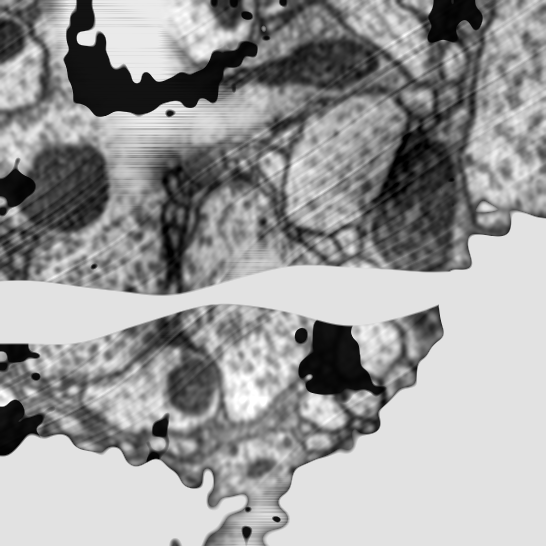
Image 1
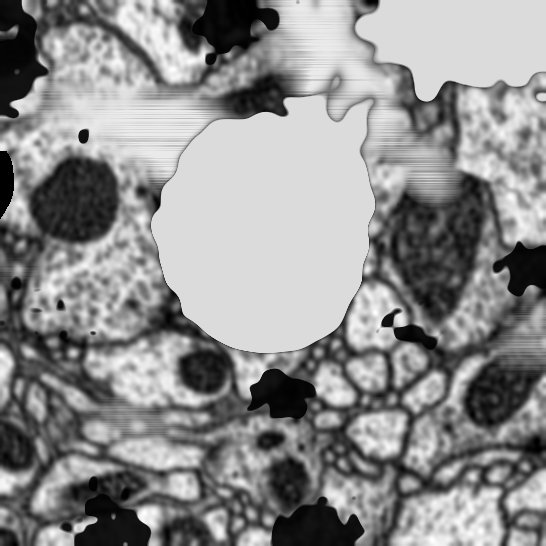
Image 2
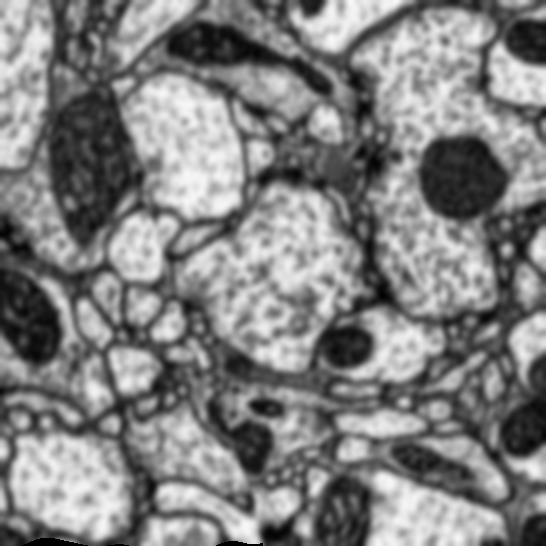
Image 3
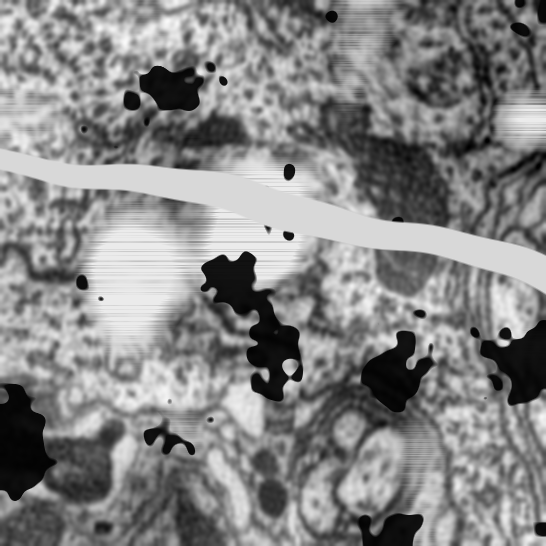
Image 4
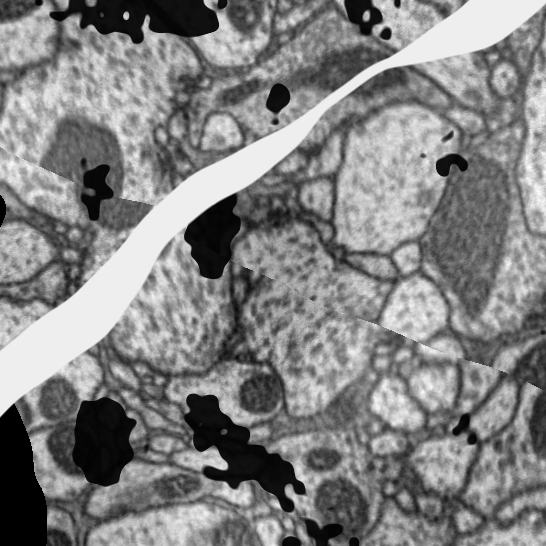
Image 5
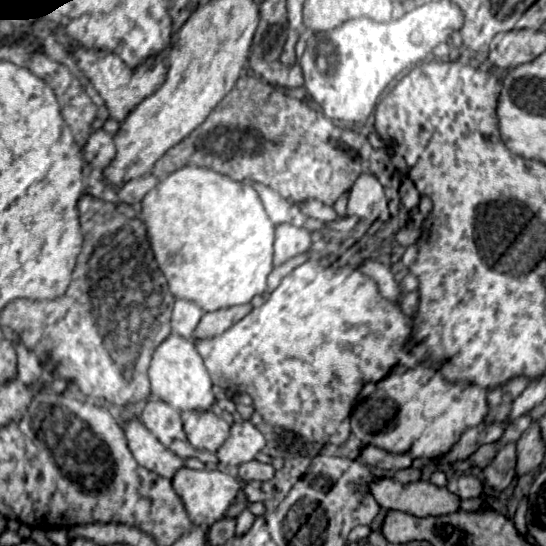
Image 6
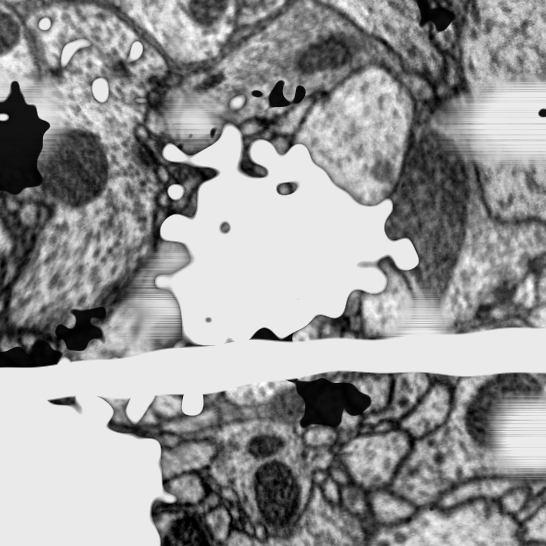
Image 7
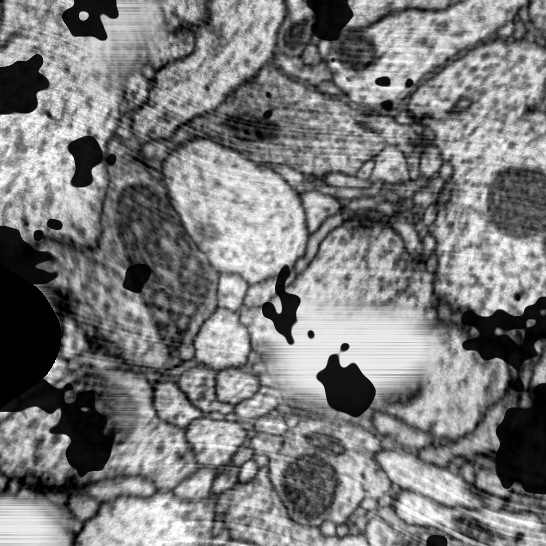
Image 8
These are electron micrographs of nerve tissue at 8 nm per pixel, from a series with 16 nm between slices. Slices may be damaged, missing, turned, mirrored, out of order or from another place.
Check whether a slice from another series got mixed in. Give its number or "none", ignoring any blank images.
4

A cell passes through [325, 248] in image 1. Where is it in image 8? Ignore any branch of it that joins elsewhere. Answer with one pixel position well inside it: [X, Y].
[257, 295]

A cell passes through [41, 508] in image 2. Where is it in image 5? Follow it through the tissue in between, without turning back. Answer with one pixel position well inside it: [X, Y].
[135, 485]

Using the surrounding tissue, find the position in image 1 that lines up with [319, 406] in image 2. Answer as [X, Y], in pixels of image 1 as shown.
[311, 428]

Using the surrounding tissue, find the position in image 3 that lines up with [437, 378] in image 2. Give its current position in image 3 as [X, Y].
[84, 309]

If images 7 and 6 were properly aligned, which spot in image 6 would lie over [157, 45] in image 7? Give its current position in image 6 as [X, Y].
[378, 99]

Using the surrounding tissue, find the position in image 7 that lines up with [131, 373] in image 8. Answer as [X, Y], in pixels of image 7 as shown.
[469, 327]

